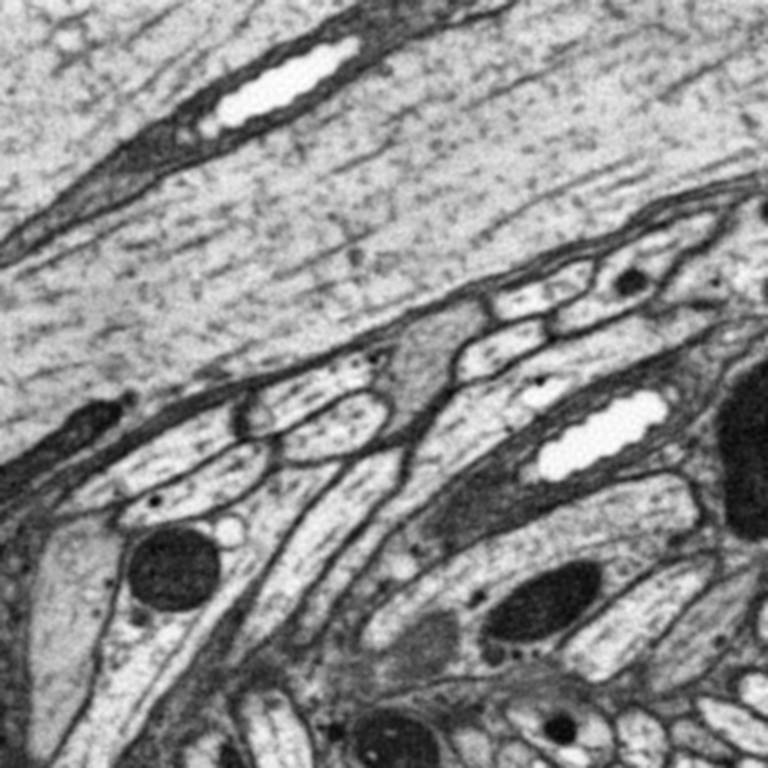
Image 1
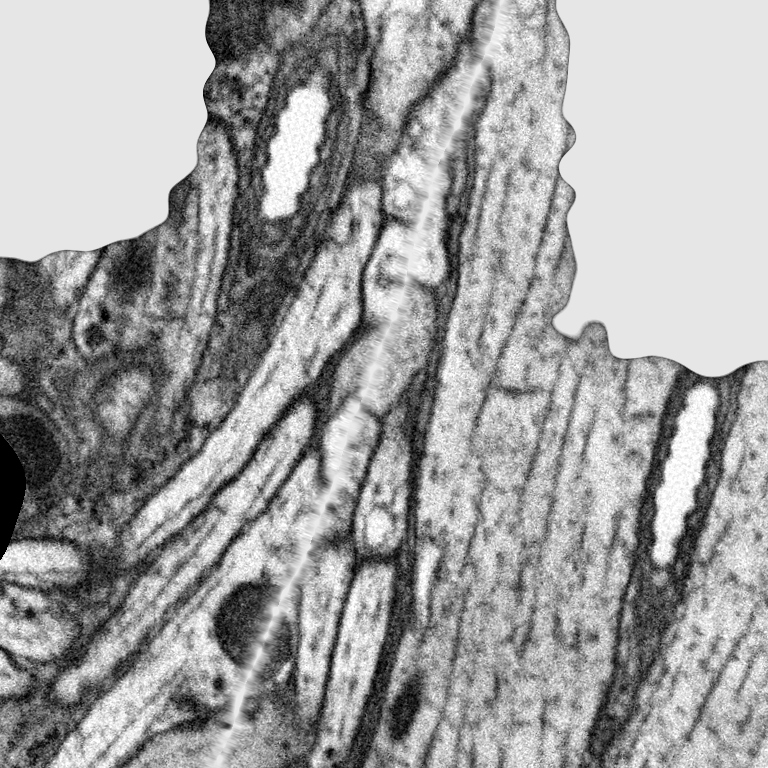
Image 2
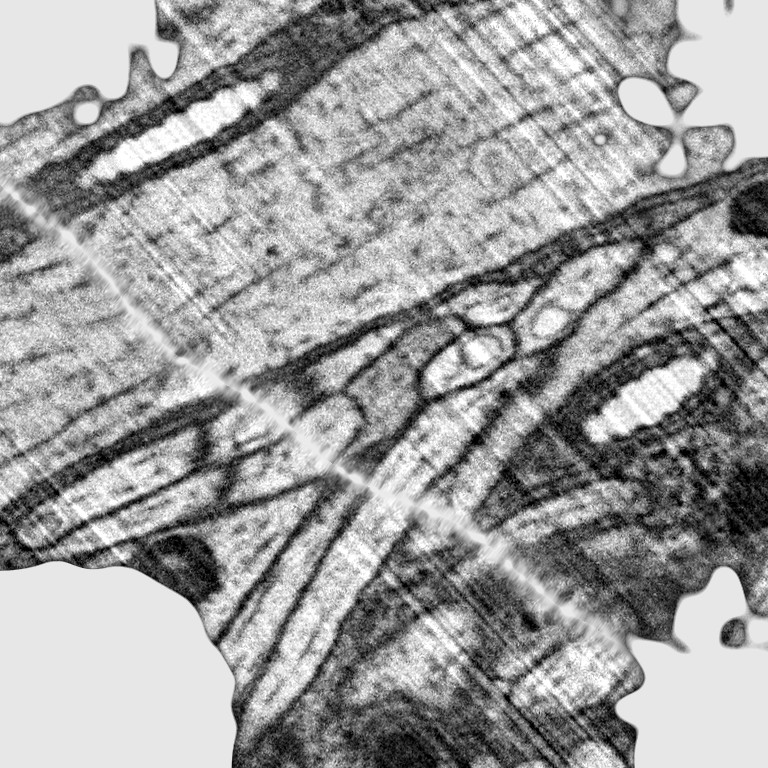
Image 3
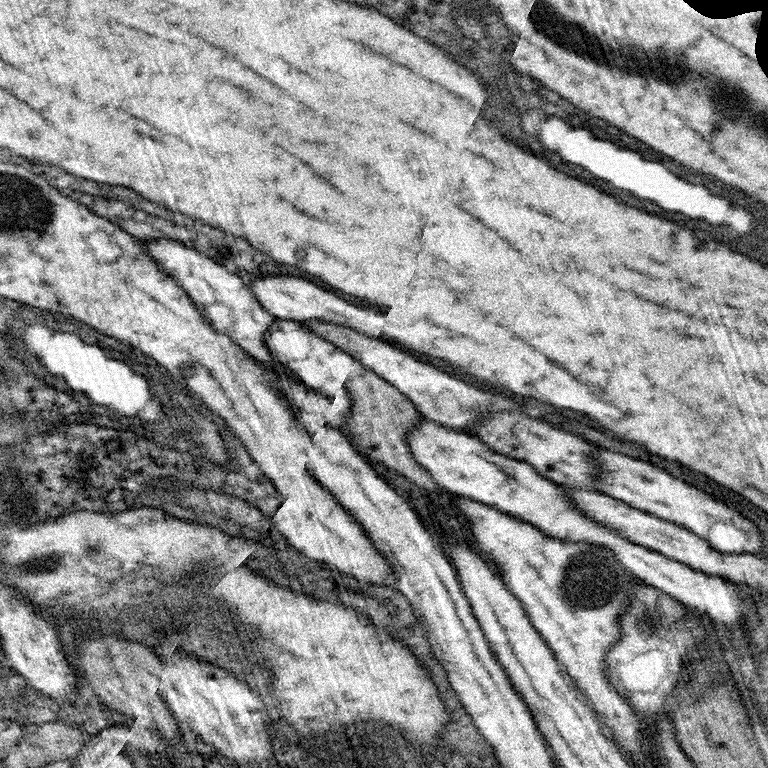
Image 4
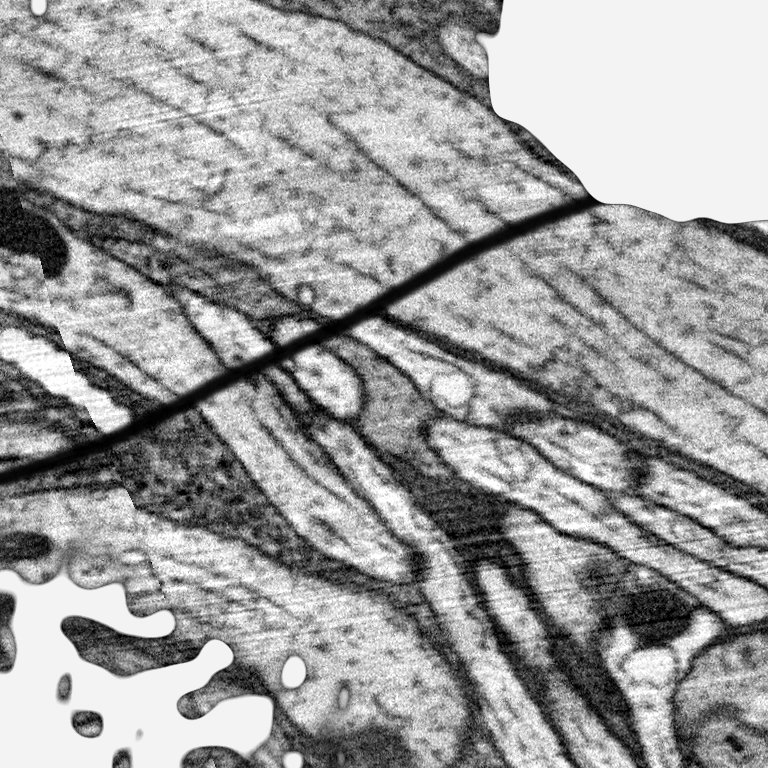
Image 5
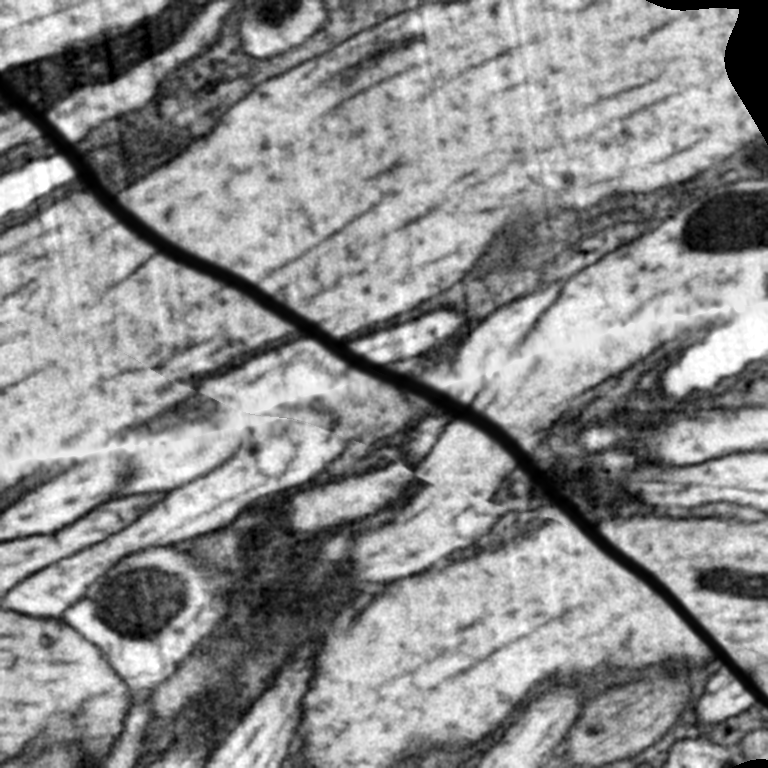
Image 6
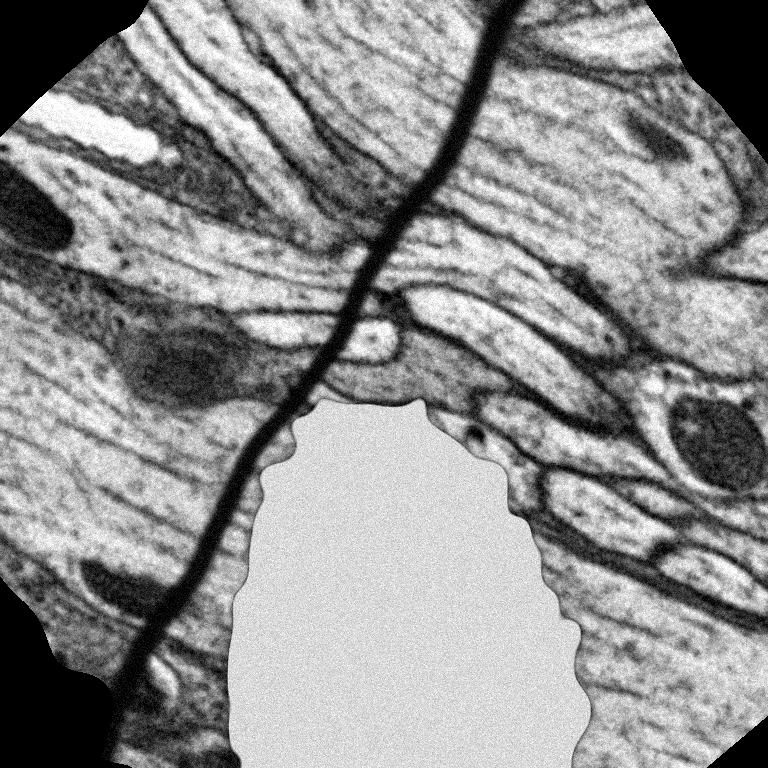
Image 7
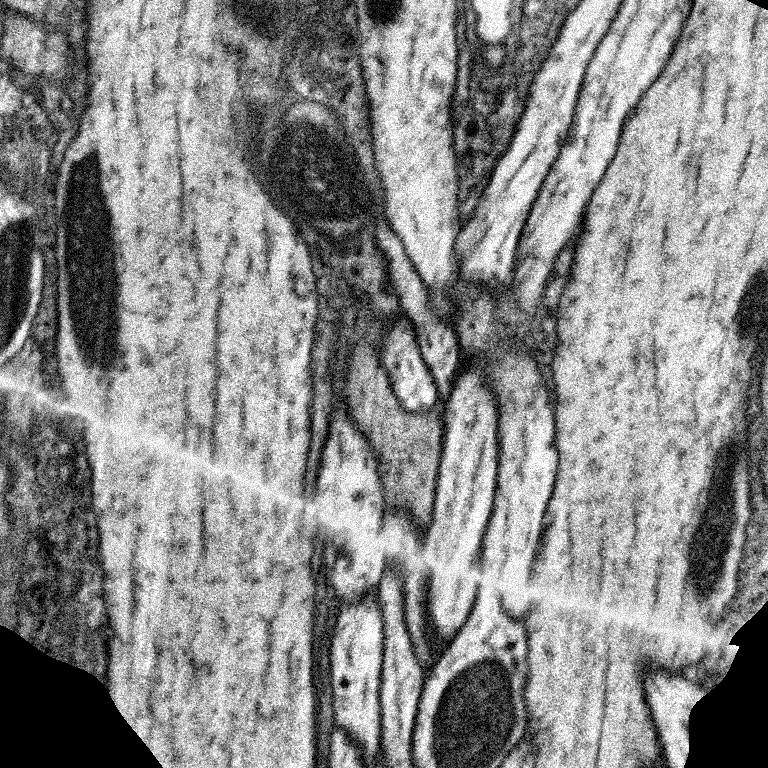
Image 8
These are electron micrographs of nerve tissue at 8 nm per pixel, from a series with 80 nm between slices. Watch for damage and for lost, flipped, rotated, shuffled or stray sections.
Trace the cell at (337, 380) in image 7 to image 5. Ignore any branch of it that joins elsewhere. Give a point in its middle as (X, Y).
(393, 416)

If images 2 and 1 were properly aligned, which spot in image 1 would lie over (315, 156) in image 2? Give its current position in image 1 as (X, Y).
(615, 399)

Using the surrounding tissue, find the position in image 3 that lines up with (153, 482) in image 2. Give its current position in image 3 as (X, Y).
(343, 639)

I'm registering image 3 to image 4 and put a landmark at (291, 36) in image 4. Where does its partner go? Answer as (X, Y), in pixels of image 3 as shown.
(477, 43)

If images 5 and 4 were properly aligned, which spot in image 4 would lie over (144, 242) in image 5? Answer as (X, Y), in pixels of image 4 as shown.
(140, 206)

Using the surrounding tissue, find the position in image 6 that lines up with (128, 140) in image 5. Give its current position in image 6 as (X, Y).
(624, 124)

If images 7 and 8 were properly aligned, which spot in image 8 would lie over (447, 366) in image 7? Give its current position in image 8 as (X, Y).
(419, 449)

